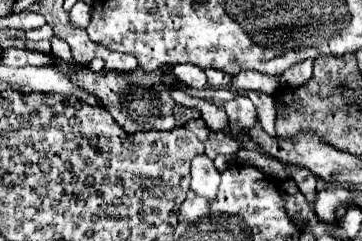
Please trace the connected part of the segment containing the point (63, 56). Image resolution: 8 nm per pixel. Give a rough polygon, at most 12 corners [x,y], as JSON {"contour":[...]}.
{"contour":[[52,38],[52,54],[62,62],[74,60],[64,40]]}

